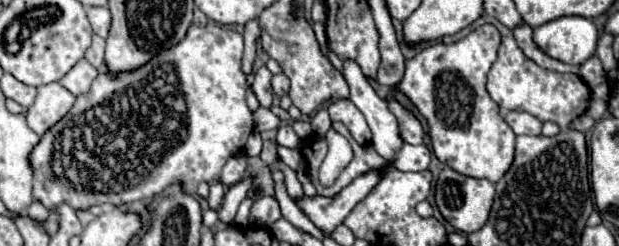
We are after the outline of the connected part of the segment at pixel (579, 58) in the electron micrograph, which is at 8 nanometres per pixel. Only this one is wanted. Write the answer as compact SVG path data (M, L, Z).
M561 17L533 29L535 45L569 65L581 65L593 57L597 39L597 27L585 17Z

